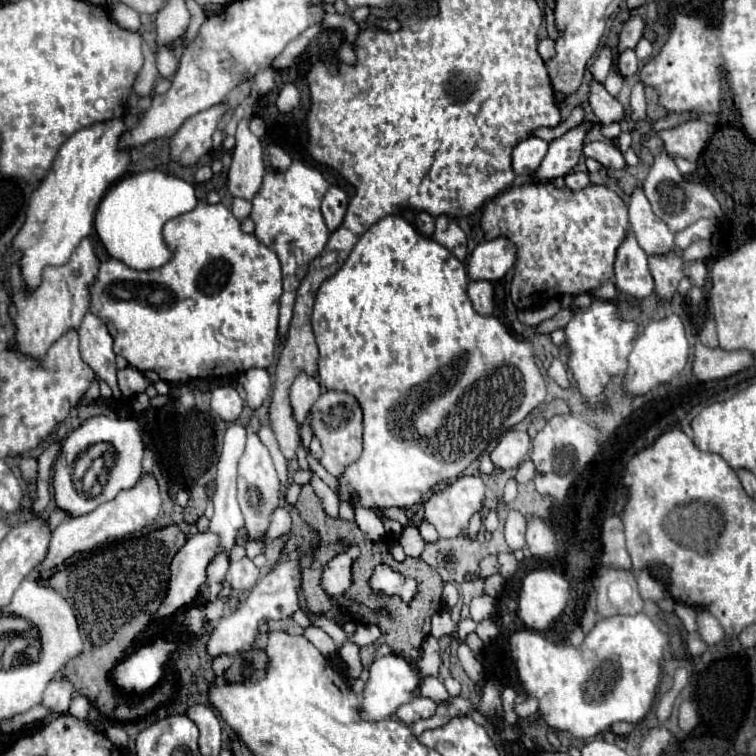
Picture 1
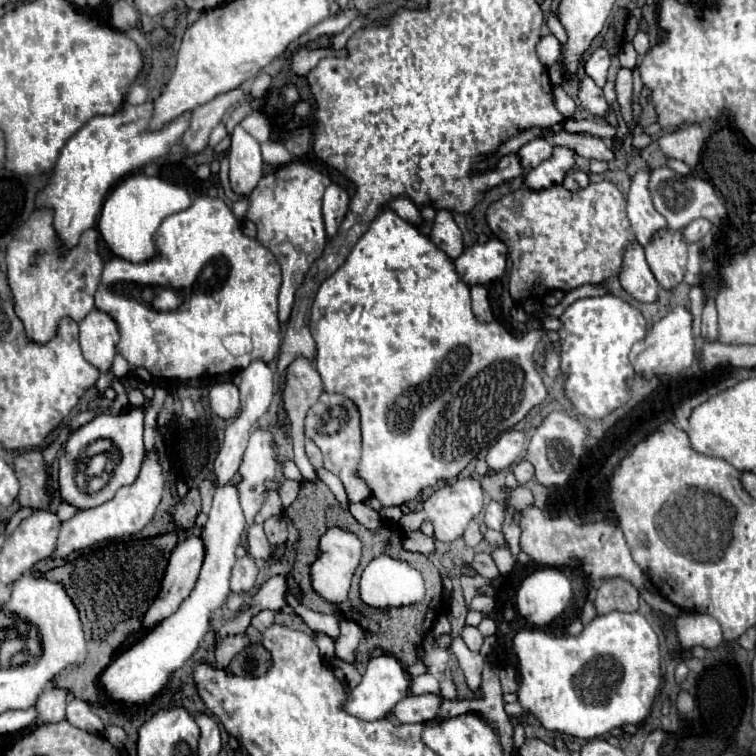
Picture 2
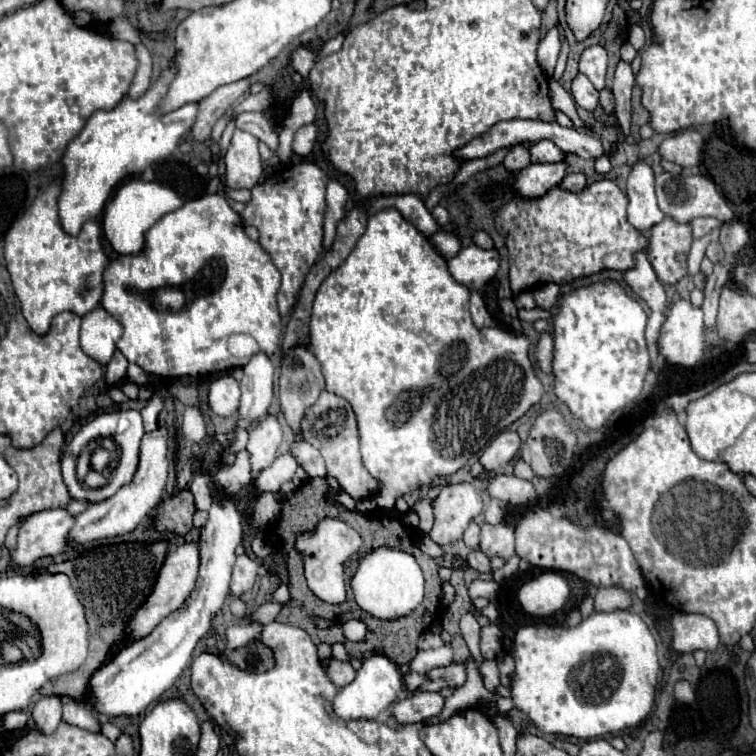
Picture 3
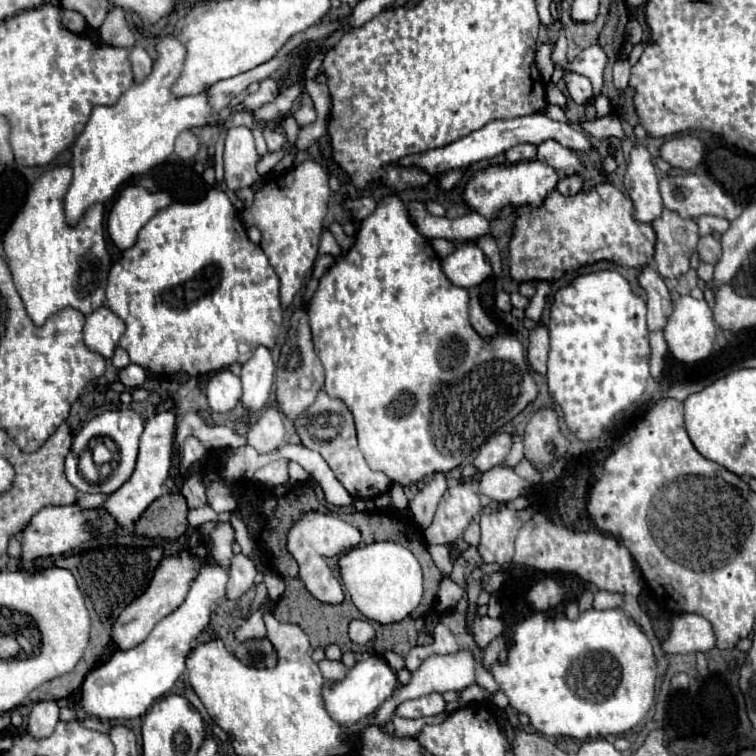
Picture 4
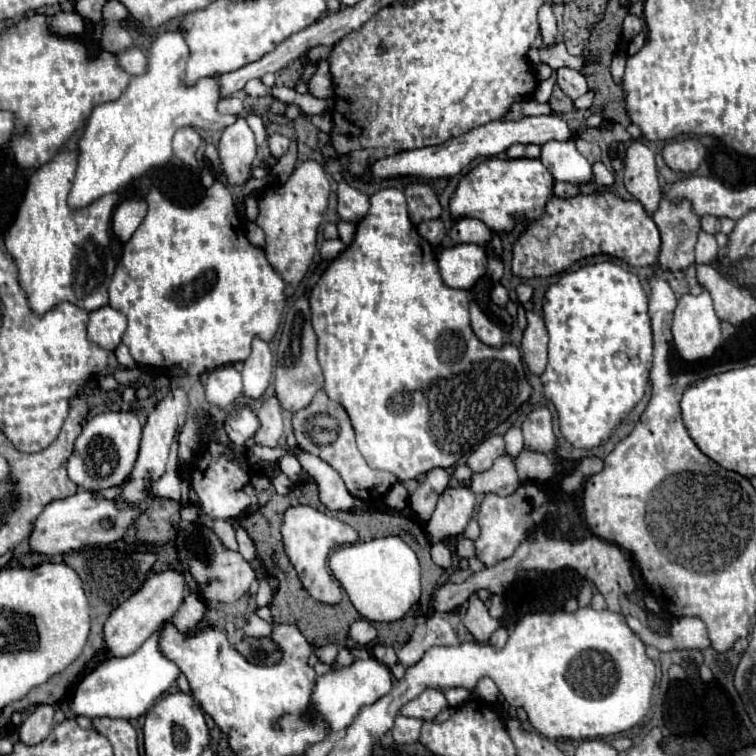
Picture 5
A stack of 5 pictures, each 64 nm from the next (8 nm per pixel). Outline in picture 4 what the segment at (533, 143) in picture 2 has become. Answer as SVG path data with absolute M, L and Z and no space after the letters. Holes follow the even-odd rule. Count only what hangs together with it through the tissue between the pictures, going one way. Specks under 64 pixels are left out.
M546 140L538 146L538 156L536 160L556 168L558 172L562 174L574 174L578 170L582 170L582 164L580 164L580 158L576 152L564 148L562 144L558 144L556 140Z

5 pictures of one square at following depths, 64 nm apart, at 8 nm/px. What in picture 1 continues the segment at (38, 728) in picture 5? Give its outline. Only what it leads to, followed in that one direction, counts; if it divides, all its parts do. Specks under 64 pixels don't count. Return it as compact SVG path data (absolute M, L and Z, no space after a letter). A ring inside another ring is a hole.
M58 676L58 678L50 680L50 684L44 692L42 704L48 706L54 714L66 714L70 702L72 702L72 694L74 694L74 686L70 684L70 680L66 680L64 676Z

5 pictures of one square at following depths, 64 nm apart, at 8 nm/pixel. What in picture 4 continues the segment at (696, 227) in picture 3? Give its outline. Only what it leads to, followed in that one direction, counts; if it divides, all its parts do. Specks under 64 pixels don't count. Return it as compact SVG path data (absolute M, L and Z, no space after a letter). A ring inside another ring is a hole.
M700 216L700 218L696 218L696 224L698 224L698 234L700 236L708 236L708 234L714 234L714 232L724 232L730 226L728 220L718 218L718 216Z

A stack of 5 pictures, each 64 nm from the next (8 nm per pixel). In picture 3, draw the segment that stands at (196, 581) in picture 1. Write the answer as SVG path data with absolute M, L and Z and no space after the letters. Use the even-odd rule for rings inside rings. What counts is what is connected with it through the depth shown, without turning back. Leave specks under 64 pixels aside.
M196 542L180 544L180 546L176 546L174 552L170 552L166 556L166 562L160 568L160 574L158 574L158 580L156 580L156 586L154 586L152 594L136 610L136 614L132 616L132 620L126 626L126 634L130 634L132 640L138 640L138 638L148 636L168 614L172 614L174 610L178 610L184 604L184 600L190 596L190 592L192 592L192 588L196 584L198 566L200 566L200 548L198 548Z

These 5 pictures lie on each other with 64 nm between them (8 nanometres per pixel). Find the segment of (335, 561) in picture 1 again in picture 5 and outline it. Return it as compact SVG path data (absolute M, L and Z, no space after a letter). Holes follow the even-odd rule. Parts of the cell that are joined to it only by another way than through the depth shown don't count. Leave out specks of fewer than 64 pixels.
M296 506L296 508L288 508L284 514L282 538L284 538L284 550L292 566L296 568L300 582L310 592L310 596L324 604L338 604L342 598L342 590L340 590L338 580L332 576L328 568L328 558L332 550L358 542L358 532L346 522L326 516L310 506Z

